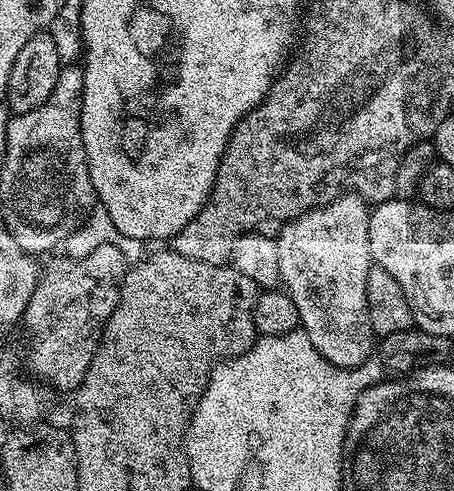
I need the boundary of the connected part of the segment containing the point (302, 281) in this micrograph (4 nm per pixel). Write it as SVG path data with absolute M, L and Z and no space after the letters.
M343 193L337 199L331 199L319 206L310 208L303 215L298 215L283 225L281 231L277 232L276 235L280 249L280 273L282 274L280 283L284 290L290 294L292 301L296 301L296 309L300 309L301 330L306 331L308 337L312 337L312 345L316 345L316 349L321 355L328 361L332 361L337 367L358 367L364 360L371 358L376 351L376 336L372 329L372 321L368 317L368 281L366 280L372 266L370 242L368 241L371 208L366 207L365 201L354 194L358 193Z

